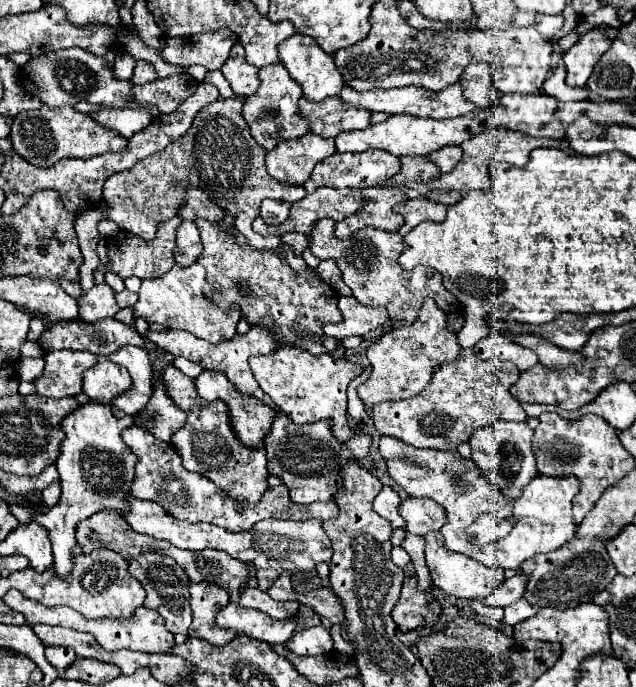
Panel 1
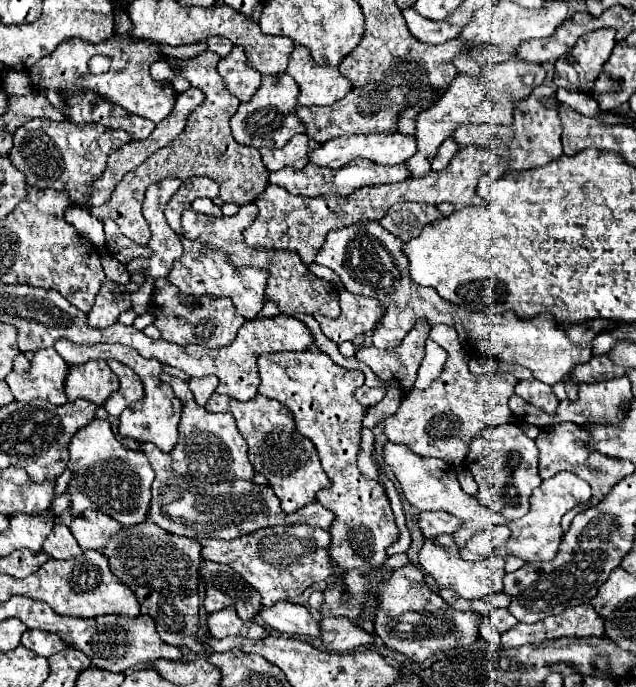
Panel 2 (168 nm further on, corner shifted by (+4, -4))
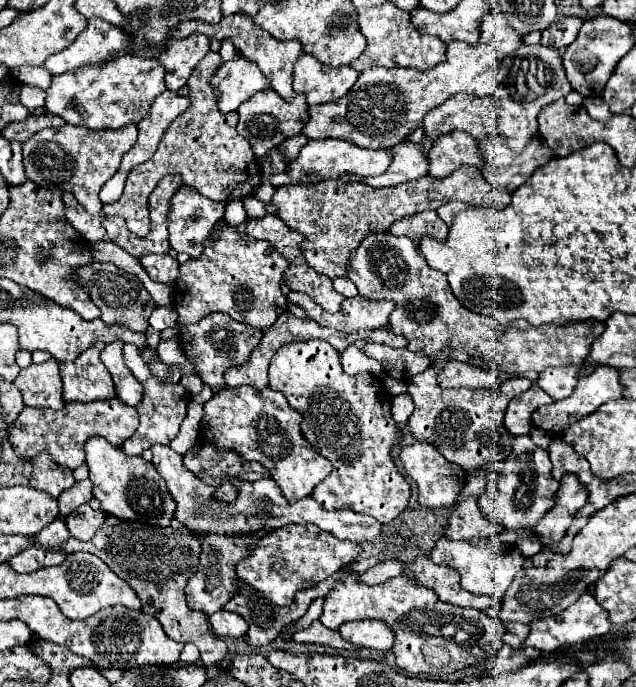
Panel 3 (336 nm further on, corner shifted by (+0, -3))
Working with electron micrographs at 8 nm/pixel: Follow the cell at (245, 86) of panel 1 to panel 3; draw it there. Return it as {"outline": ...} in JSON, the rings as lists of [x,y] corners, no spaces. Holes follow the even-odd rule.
{"outline":[[[243,56],[223,64],[211,78],[211,88],[217,92],[217,108],[223,114],[235,112],[253,94],[269,88],[267,78]]]}

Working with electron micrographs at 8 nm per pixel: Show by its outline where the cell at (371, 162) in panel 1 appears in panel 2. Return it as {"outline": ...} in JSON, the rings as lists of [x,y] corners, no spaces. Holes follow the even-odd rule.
{"outline":[[[353,159],[351,163],[339,167],[339,169],[329,169],[329,167],[317,167],[313,163],[309,163],[305,169],[301,171],[293,171],[291,167],[281,169],[277,173],[269,175],[269,183],[273,185],[281,185],[285,187],[291,195],[305,195],[305,197],[317,197],[317,195],[351,195],[357,189],[365,187],[365,185],[387,185],[387,183],[397,183],[397,181],[405,181],[409,177],[409,171],[405,165],[379,165],[379,163],[371,163],[367,159]]]}

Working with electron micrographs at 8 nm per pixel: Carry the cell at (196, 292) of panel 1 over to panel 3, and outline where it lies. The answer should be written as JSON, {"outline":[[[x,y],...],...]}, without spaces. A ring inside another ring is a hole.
{"outline":[[[209,314],[199,322],[199,328],[193,336],[183,334],[183,350],[191,362],[195,362],[195,370],[199,370],[199,378],[211,386],[213,394],[223,390],[223,370],[229,370],[231,366],[239,366],[239,362],[247,362],[247,354],[259,346],[261,330],[253,328],[249,324],[233,322],[227,314]]]}

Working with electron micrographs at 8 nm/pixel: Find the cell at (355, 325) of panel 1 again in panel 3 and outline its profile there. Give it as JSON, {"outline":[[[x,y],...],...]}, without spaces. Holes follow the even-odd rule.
{"outline":[[[289,292],[287,302],[305,310],[305,314],[321,326],[329,326],[341,332],[359,332],[365,328],[381,328],[389,324],[389,314],[393,312],[391,300],[367,300],[367,298],[345,298],[337,314],[325,312],[307,294]]]}

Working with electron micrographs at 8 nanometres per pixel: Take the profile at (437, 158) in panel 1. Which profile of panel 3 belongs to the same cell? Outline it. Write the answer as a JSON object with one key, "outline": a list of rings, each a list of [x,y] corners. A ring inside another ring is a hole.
{"outline":[[[465,132],[441,134],[439,138],[435,138],[429,158],[429,174],[433,178],[447,178],[449,174],[453,174],[453,170],[461,166],[473,166],[479,172],[483,172],[483,154],[475,138],[471,138]]]}

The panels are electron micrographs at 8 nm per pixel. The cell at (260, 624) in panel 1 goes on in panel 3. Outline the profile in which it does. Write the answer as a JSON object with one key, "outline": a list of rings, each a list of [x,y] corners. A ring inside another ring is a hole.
{"outline":[[[219,610],[215,614],[209,616],[209,624],[213,626],[213,632],[217,636],[229,636],[229,638],[241,638],[247,632],[247,622],[235,614],[235,612],[227,612],[227,610]]]}

